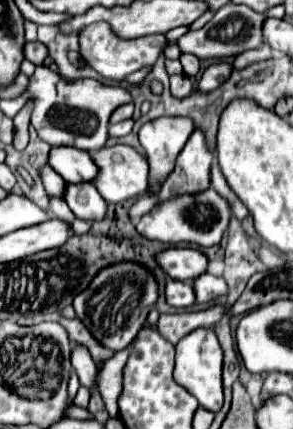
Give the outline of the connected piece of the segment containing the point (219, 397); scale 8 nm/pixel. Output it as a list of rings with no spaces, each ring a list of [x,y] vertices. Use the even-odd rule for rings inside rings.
[[[194,329],[186,337],[182,337],[176,345],[176,367],[174,381],[182,385],[190,395],[198,399],[198,403],[208,411],[220,411],[224,395],[222,395],[222,349],[212,329]]]

